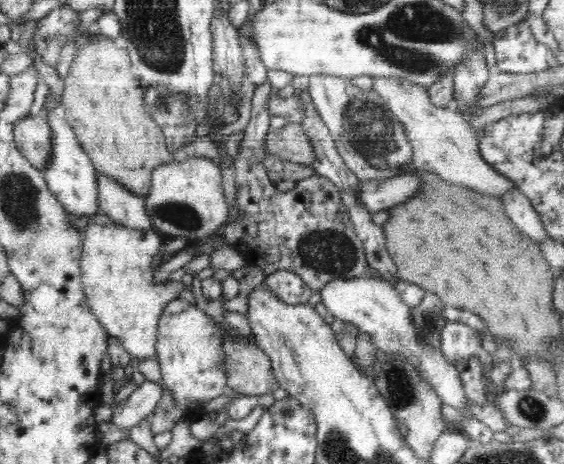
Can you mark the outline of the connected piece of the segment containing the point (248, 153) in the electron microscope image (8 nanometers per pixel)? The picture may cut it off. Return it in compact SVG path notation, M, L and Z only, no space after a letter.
M271 82L256 87L251 103L251 115L245 125L244 138L234 161L236 190L241 217L228 221L221 236L241 252L246 265L257 265L265 274L289 270L303 278L313 291L321 291L335 279L373 277L368 270L364 245L355 233L353 222L339 194L337 186L327 177L315 174L296 181L295 187L282 193L269 179L262 164L265 139L270 127L269 99L276 95Z

